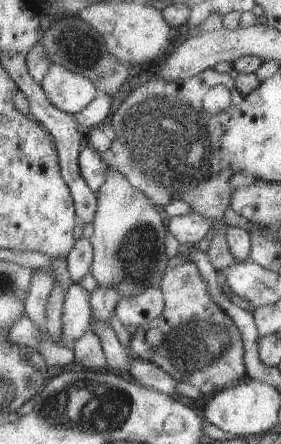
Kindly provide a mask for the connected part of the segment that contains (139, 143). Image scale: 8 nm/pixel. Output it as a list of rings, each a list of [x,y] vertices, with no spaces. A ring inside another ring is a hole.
[[[141,67],[126,79],[120,91],[112,98],[112,113],[108,119],[101,123],[105,127],[114,126],[117,130],[115,145],[103,154],[108,165],[120,170],[136,188],[145,193],[160,209],[164,209],[172,200],[187,201],[196,212],[201,212],[208,218],[212,218],[217,225],[217,231],[210,241],[207,251],[214,267],[220,272],[232,264],[240,263],[239,259],[231,252],[227,233],[223,230],[222,217],[224,211],[231,207],[233,191],[230,188],[230,177],[238,171],[223,154],[224,125],[229,122],[232,110],[244,101],[245,96],[238,89],[235,77],[230,73],[218,73],[213,68],[201,71],[194,77],[180,82],[167,82],[165,79],[152,79],[154,74],[148,67]],[[216,86],[228,87],[231,91],[233,102],[230,110],[220,115],[210,115],[203,106],[203,97]]]

